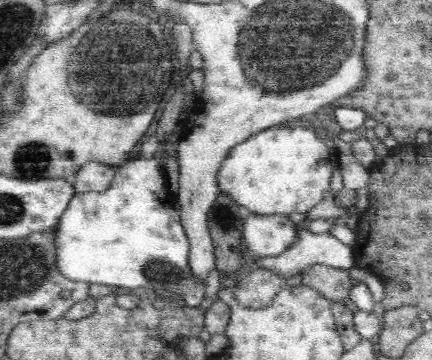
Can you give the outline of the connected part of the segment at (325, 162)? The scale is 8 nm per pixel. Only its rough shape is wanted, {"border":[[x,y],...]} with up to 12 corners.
{"border":[[269,127],[231,149],[221,193],[255,215],[319,204],[336,152]]}

